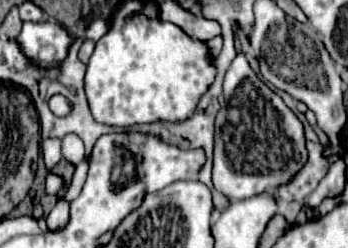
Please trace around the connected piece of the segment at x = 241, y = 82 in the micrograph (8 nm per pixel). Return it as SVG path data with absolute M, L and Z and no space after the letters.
M236 44L236 58L230 64L224 78L224 104L216 116L216 136L214 136L214 168L212 182L218 192L230 200L246 200L268 190L278 190L284 184L292 182L292 176L304 168L308 162L304 126L298 116L284 104L284 100L272 92L250 68L242 46Z

